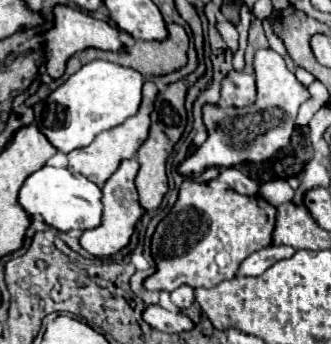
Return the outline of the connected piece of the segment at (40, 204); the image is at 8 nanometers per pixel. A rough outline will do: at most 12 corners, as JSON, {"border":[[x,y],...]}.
{"border":[[42,166],[18,194],[30,216],[96,228],[102,192],[68,168]]}

